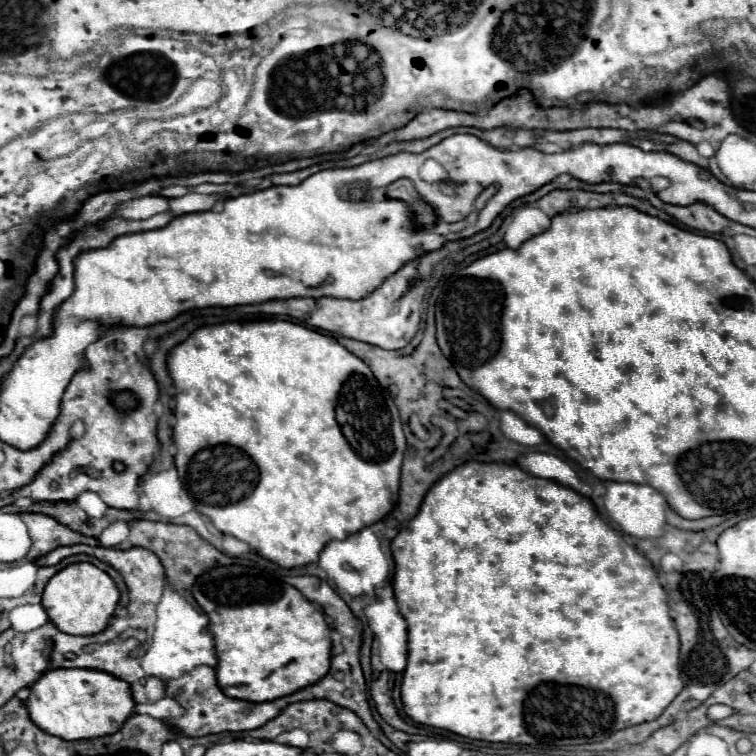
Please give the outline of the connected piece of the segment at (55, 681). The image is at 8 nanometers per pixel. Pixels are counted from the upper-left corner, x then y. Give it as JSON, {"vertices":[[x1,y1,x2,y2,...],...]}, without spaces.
{"vertices":[[55,669,43,673,29,687,25,701,31,721,49,735,65,741,93,739,115,733,133,713,133,697,129,685,105,671,95,669]]}

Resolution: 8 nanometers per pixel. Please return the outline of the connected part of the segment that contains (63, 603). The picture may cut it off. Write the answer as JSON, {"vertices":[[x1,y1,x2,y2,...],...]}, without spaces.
{"vertices":[[71,563,55,573,55,577,45,585,41,605,59,631,69,635,95,635,109,625,117,601,119,589,105,571,97,569,93,563]]}

